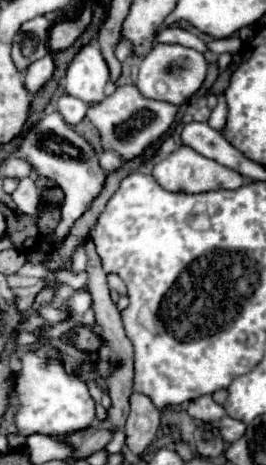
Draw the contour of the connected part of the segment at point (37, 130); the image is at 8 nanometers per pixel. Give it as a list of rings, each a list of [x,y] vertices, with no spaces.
[[[60,113],[44,115],[28,131],[28,137],[24,137],[24,143],[22,143],[20,149],[24,151],[26,161],[36,169],[36,173],[42,175],[42,177],[52,179],[66,195],[62,219],[60,219],[60,223],[58,223],[58,227],[54,231],[54,237],[60,241],[60,239],[66,237],[72,223],[80,215],[84,215],[88,211],[88,207],[92,205],[92,201],[102,193],[108,173],[100,167],[98,153],[92,149],[92,145],[84,137],[72,133],[72,129],[64,123]]]

